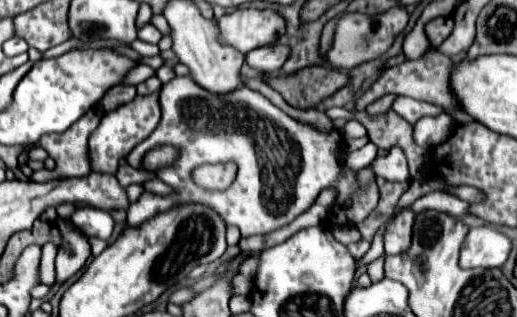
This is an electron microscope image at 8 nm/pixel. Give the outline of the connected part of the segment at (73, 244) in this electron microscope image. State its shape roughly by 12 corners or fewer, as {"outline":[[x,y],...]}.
{"outline":[[60,228],[66,246],[56,256],[56,278],[64,282],[86,264],[90,244]]}

